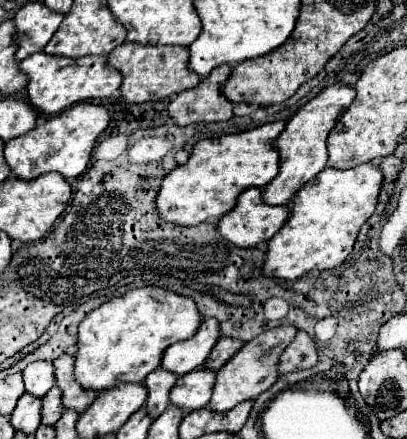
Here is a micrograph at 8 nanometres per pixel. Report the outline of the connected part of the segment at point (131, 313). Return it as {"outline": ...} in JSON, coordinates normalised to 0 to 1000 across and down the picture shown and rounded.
{"outline":[[[346,654],[229,704],[194,740],[184,868],[204,886],[263,891],[292,872],[346,872],[396,827],[400,800],[479,763],[494,718],[464,677],[396,654]]]}

